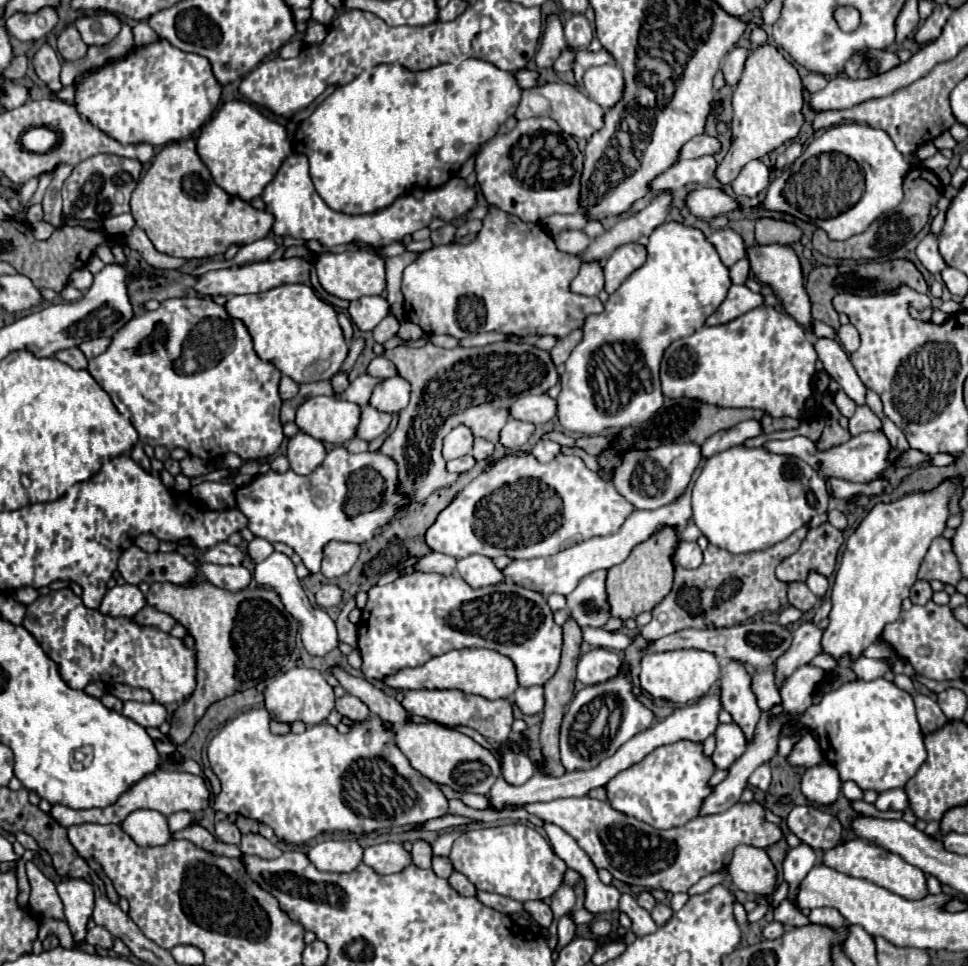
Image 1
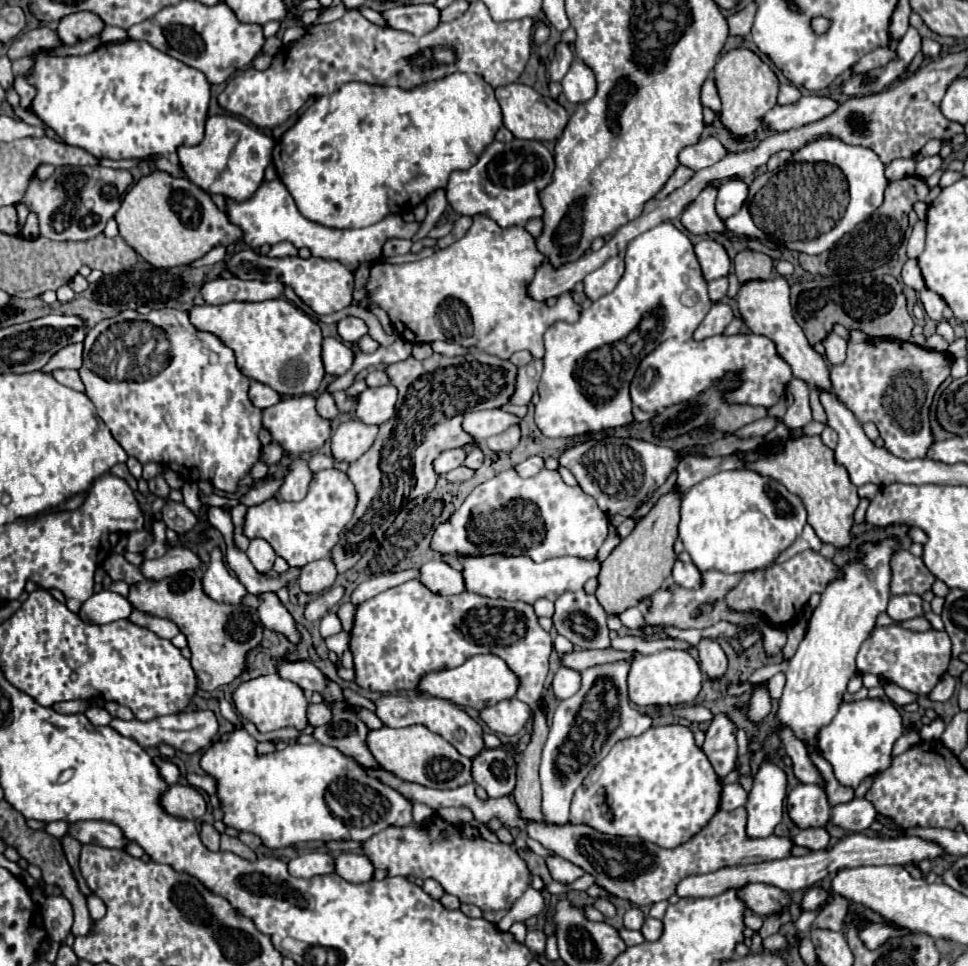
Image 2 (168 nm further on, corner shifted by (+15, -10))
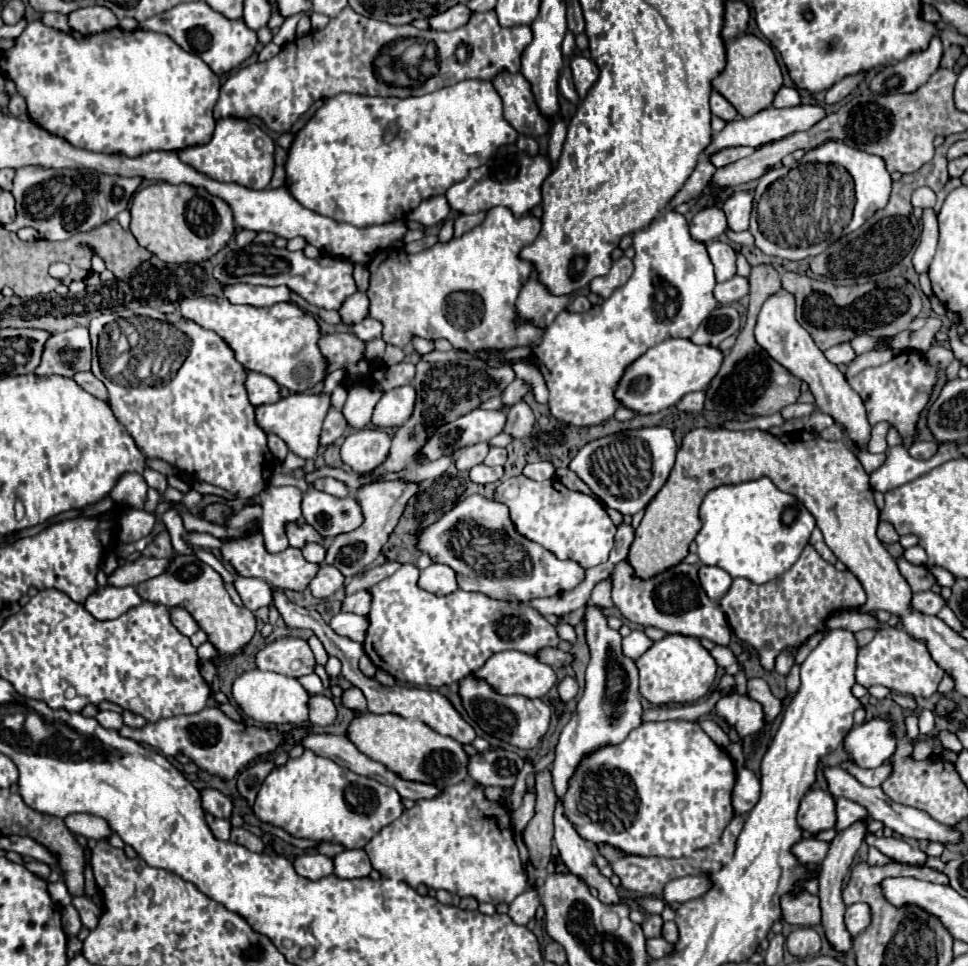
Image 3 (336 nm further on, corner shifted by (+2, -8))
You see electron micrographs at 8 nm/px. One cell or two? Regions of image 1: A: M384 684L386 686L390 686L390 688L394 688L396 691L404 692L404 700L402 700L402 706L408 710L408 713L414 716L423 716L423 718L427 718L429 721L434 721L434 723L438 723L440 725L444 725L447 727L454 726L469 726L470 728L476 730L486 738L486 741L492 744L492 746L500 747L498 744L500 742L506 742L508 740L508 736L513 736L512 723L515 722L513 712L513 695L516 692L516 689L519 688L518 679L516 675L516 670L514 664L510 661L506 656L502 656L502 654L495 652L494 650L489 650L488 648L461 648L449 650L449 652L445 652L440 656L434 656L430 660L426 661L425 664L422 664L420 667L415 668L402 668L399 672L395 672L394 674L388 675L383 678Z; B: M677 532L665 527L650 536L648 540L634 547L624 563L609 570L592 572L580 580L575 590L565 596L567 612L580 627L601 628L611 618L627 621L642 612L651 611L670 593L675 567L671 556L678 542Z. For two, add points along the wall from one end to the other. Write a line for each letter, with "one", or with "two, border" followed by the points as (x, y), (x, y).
A: two, border (404, 693), (408, 689), (455, 688), (488, 699), (507, 697), (511, 700)
B: two, border (607, 571), (604, 589), (611, 616)

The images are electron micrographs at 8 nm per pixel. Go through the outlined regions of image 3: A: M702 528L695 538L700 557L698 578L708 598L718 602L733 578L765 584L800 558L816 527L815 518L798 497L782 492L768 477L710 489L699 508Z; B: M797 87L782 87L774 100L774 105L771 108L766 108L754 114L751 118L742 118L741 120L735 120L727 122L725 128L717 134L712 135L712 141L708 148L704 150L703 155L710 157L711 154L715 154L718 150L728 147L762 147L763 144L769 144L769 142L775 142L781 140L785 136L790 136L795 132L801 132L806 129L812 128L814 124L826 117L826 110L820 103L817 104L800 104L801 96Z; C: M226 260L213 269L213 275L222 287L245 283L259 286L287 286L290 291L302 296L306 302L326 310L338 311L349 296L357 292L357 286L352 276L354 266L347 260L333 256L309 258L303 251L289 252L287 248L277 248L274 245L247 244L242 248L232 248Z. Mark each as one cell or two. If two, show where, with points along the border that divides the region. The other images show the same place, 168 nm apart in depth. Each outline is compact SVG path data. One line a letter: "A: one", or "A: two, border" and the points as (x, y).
A: two, border (700, 564), (717, 565), (732, 578)
B: two, border (799, 105), (786, 106), (773, 106)
C: one

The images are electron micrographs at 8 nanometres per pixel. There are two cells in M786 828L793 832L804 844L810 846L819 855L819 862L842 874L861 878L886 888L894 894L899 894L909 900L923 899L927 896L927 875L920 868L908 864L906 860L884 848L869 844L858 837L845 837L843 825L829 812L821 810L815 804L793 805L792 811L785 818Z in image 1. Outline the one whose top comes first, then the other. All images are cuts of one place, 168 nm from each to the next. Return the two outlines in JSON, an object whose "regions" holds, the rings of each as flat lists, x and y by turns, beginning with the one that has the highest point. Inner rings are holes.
{"regions":[[[815,804,793,805,785,818,786,828,819,855,830,850,845,837,843,825,829,812]],[[844,837,834,848,819,854,819,862,837,870,837,872,842,872,842,874,868,880,876,886,886,888,886,890,904,896,909,900,923,899,929,894,928,889,926,889,927,875,925,872,916,866,912,866,912,864,908,864,906,860,901,859,895,853,869,844,866,840,861,840,858,837]]]}

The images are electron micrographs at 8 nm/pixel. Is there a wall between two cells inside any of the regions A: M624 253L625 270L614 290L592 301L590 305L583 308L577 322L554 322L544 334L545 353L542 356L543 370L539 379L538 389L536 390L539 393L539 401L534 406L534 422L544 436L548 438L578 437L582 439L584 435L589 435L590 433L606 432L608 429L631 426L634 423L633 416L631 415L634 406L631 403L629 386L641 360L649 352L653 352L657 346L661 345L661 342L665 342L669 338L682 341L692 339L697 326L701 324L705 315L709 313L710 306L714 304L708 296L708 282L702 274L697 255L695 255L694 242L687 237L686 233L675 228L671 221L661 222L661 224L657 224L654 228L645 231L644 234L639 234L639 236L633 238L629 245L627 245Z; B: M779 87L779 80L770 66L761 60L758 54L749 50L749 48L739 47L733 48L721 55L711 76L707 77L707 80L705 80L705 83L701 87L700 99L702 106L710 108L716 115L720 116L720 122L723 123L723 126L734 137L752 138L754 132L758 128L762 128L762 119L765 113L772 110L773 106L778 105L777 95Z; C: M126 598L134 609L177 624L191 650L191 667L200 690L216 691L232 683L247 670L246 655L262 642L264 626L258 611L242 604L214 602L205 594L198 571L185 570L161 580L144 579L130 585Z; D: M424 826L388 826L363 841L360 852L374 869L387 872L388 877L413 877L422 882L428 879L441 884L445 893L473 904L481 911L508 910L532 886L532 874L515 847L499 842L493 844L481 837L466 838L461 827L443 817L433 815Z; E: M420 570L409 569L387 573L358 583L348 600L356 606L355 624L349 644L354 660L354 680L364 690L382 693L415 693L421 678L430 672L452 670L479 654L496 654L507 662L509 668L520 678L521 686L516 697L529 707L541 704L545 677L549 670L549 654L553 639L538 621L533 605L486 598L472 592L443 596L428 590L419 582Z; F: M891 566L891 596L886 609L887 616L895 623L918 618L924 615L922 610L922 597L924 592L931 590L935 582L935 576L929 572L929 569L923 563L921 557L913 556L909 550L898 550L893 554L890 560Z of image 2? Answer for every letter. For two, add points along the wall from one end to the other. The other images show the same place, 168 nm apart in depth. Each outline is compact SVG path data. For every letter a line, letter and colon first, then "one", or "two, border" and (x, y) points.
A: one
B: two, border (711, 75), (721, 102), (719, 115)
C: one
D: one
E: two, border (417, 579), (403, 581), (388, 587), (369, 597), (356, 607)
F: two, border (891, 595), (917, 593), (920, 596)

